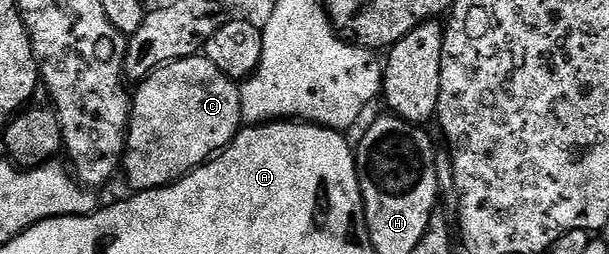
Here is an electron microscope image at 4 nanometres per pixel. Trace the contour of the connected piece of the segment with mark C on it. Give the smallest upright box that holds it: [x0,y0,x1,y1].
[121,54,243,192]

